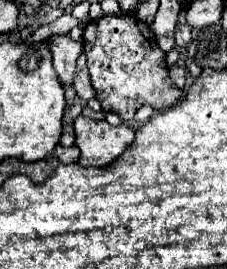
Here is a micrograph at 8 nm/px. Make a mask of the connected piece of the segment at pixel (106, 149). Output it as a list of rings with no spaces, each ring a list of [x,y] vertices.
[[[83,115],[75,119],[75,145],[81,149],[79,165],[83,167],[107,167],[133,139],[135,131],[127,125],[113,127],[107,121],[87,119]]]

